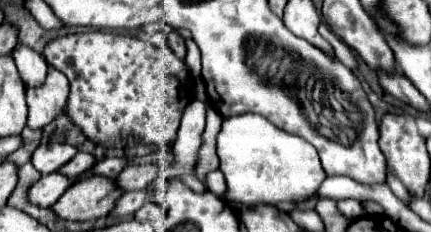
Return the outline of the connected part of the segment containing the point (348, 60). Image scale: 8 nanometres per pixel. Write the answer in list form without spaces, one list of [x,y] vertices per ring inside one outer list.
[[[324,22],[320,24],[318,32],[320,32],[320,34],[322,34],[330,44],[332,44],[332,48],[334,48],[338,60],[342,60],[344,66],[348,66],[350,70],[358,70],[358,64],[356,64],[356,58],[354,58],[352,50],[350,50],[344,42],[340,42],[340,38],[336,38],[336,34],[332,34],[332,32],[328,30],[328,26],[324,26]]]

